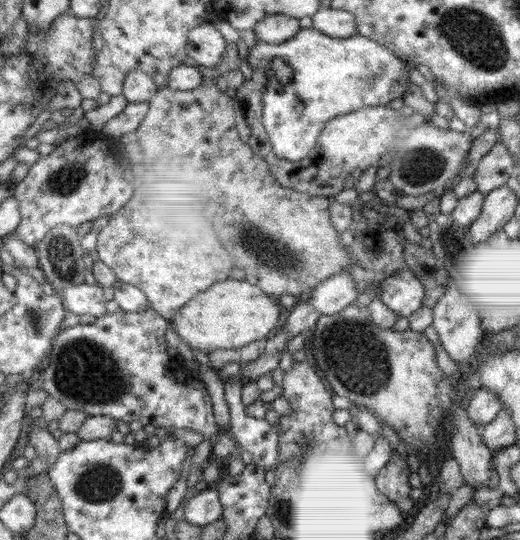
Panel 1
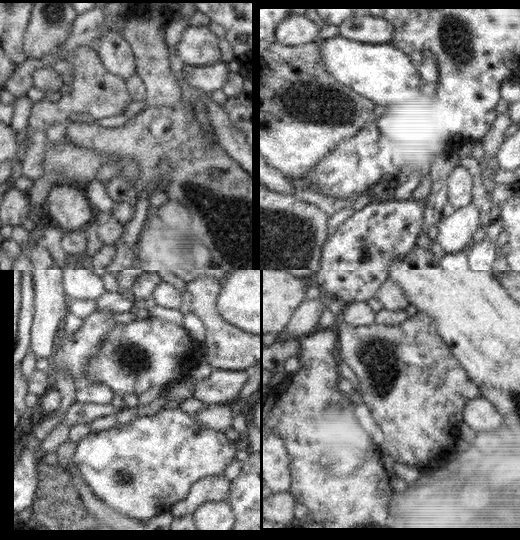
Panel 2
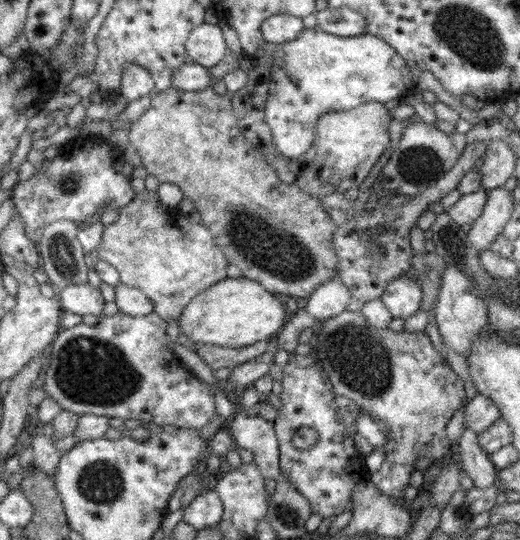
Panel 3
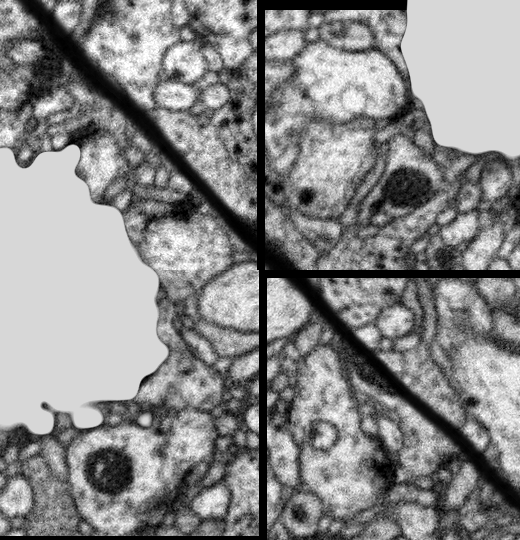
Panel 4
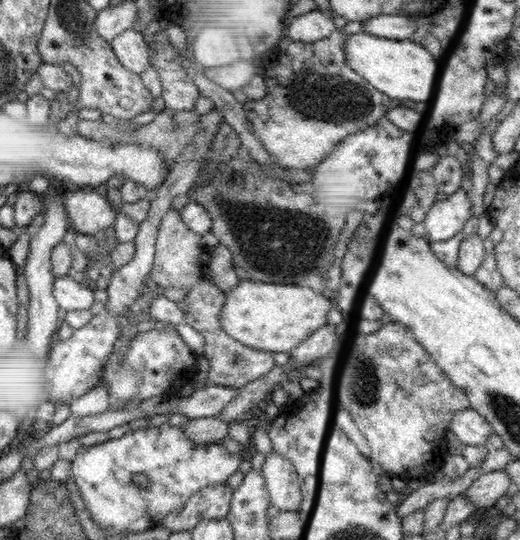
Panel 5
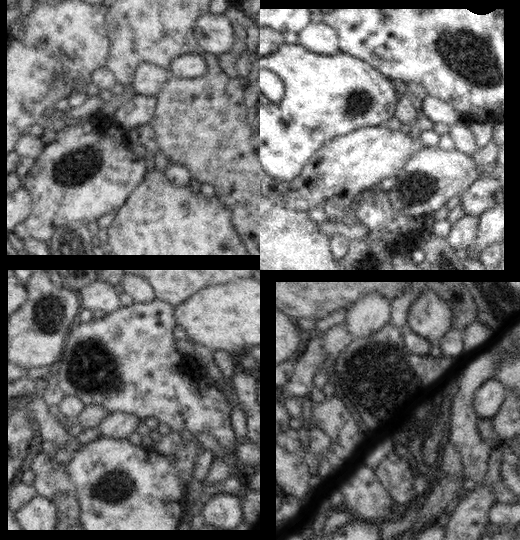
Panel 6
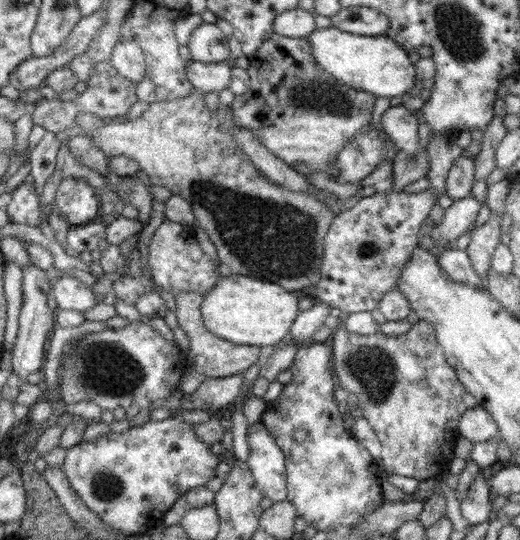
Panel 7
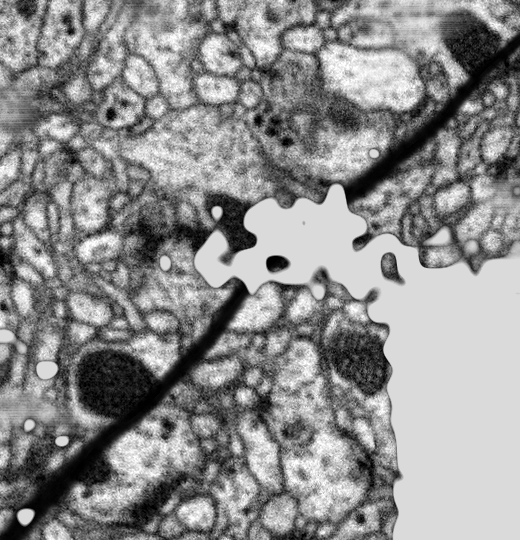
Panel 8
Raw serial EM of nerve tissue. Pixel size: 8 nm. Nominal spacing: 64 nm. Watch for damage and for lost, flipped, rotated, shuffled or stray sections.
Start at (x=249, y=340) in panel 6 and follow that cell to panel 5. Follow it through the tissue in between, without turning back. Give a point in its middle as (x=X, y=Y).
(x=271, y=318)

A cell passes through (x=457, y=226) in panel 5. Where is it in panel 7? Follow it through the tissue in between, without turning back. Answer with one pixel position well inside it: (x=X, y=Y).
(x=457, y=219)

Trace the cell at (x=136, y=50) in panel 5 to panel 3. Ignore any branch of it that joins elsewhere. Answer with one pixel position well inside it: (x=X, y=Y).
(x=136, y=83)

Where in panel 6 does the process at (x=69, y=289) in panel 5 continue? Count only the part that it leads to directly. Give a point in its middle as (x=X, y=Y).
(x=98, y=295)

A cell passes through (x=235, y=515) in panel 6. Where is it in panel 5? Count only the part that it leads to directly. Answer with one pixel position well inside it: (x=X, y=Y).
(x=211, y=537)

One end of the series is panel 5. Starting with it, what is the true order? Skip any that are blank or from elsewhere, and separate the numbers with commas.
5, 2, 7, 8, 4, 3, 1, 6

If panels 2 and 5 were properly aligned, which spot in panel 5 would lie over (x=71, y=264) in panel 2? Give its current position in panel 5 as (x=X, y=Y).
(x=88, y=265)

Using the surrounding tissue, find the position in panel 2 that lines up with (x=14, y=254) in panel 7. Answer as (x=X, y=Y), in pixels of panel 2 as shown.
(x=5, y=256)

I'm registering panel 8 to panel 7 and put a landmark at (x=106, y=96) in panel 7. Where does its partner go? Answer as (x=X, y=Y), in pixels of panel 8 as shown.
(x=117, y=107)

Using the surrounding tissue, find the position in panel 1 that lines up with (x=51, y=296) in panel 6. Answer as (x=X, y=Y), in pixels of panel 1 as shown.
(x=38, y=301)

